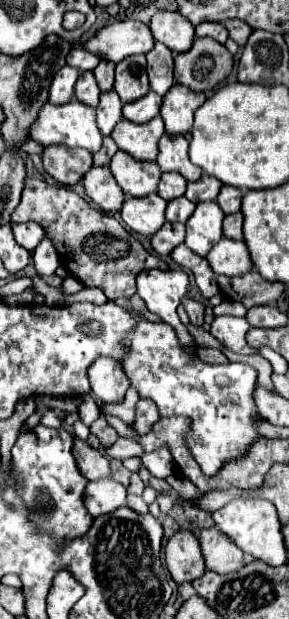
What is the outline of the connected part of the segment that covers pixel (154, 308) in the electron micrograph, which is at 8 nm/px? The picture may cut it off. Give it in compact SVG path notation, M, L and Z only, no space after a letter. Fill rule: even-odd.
M142 270L138 274L138 296L146 302L146 308L160 316L162 322L174 326L182 346L196 348L194 339L176 314L186 290L188 274L184 270Z

